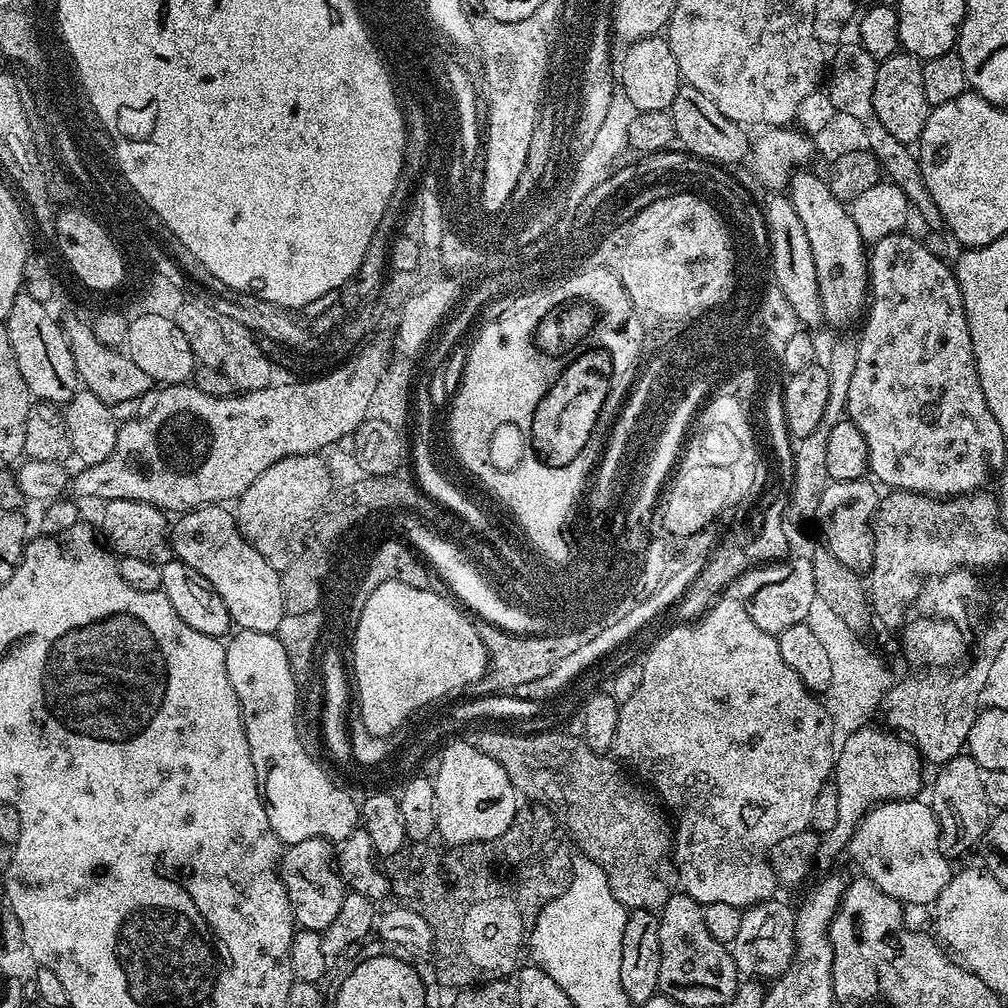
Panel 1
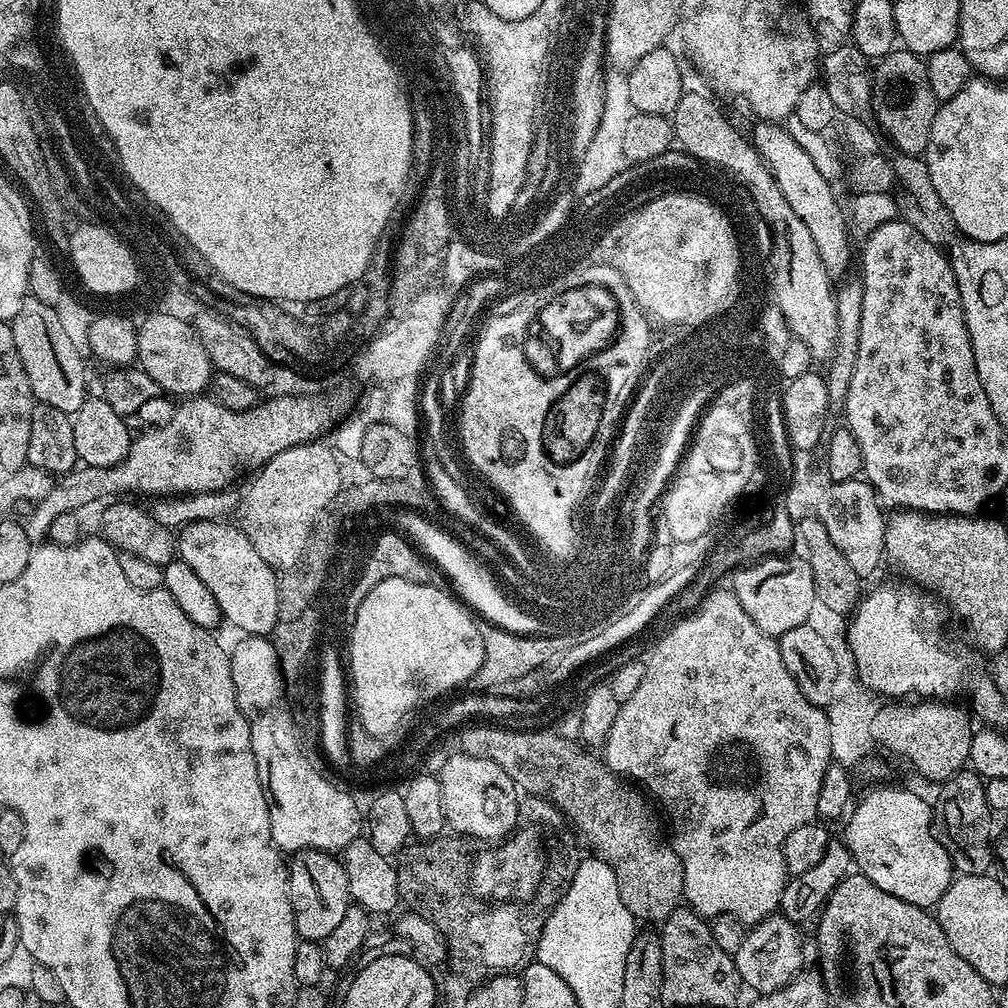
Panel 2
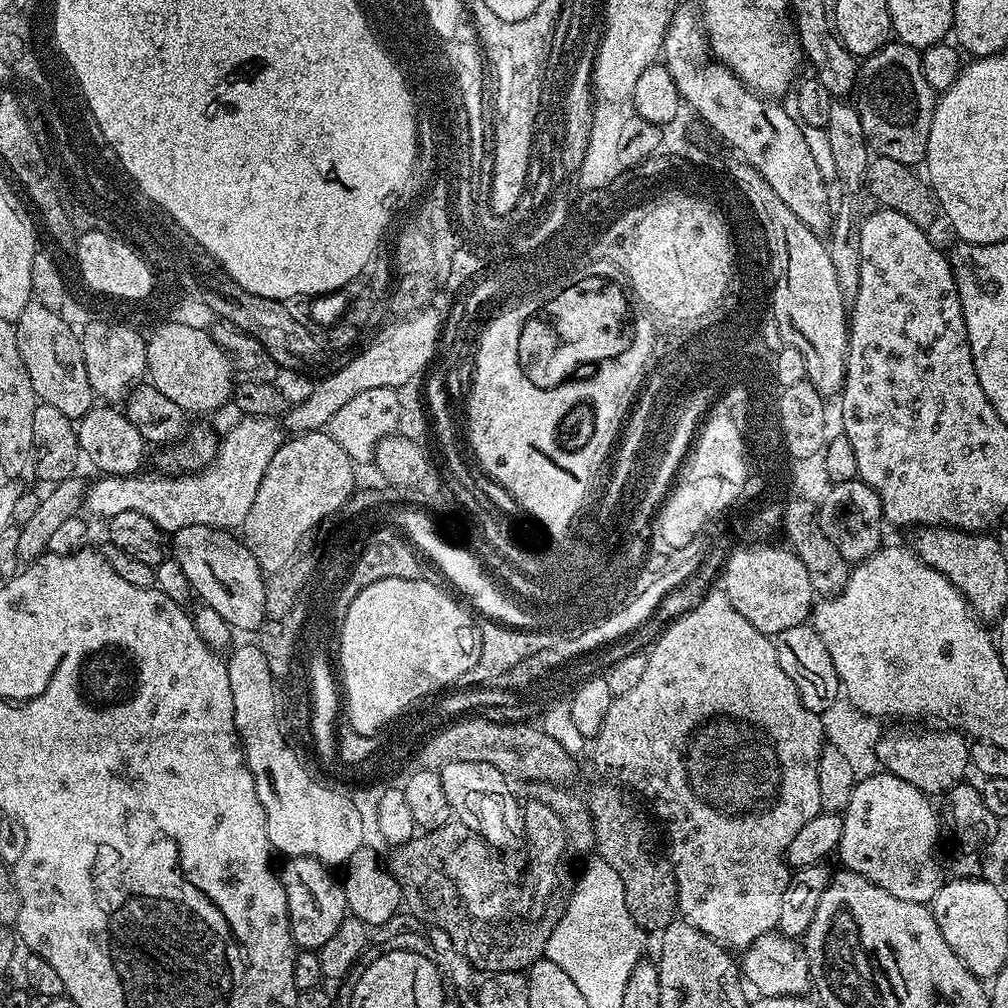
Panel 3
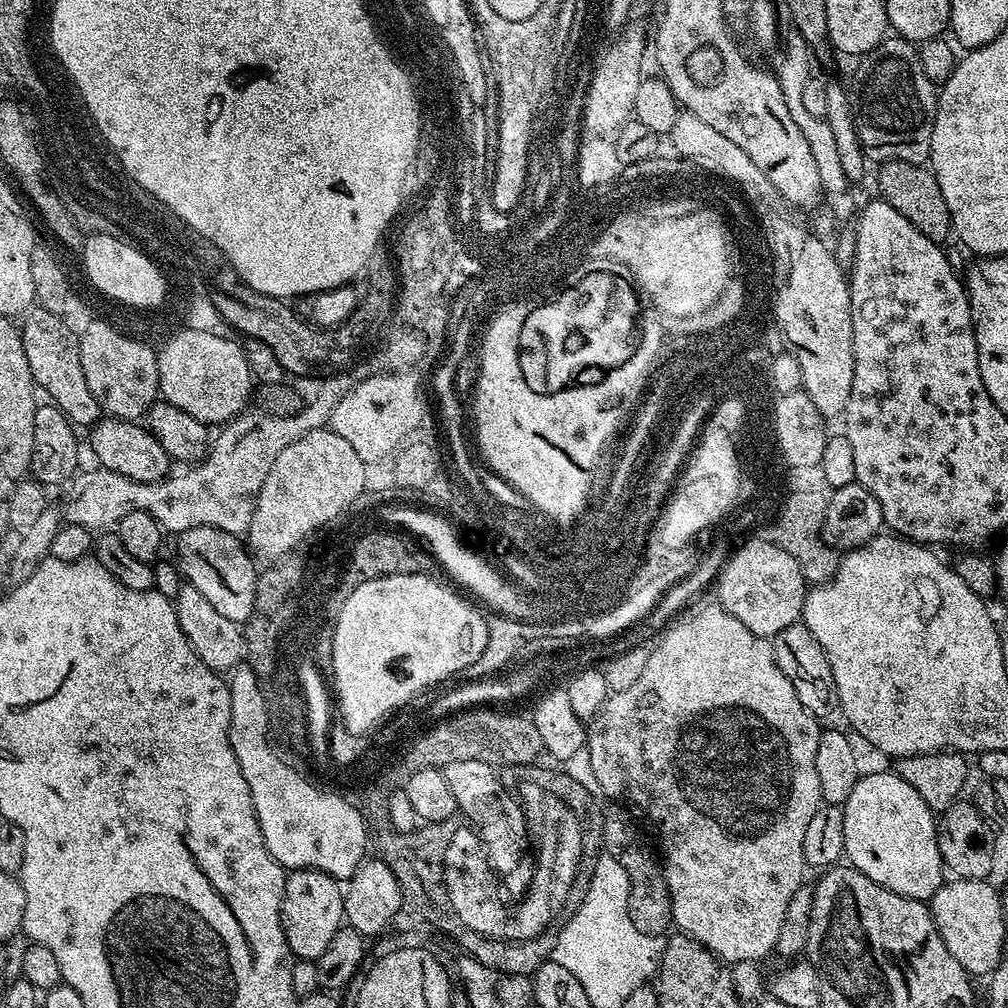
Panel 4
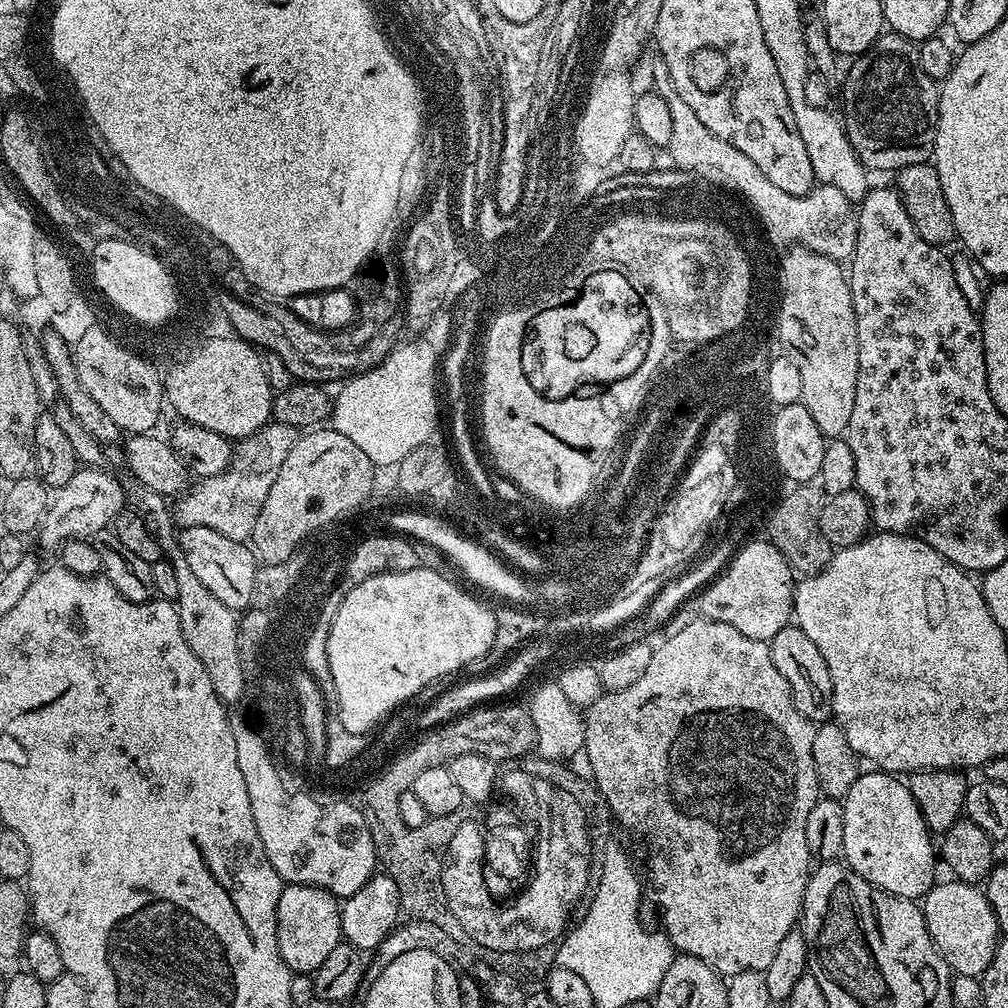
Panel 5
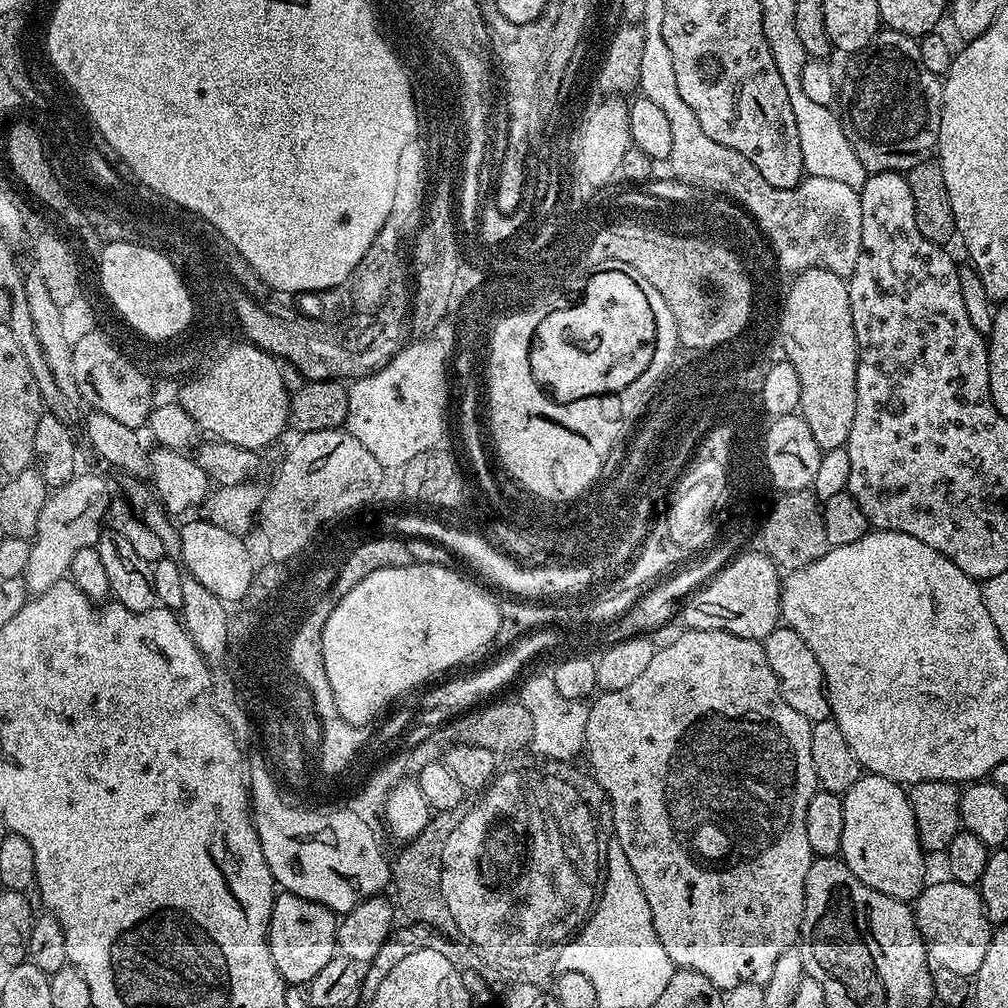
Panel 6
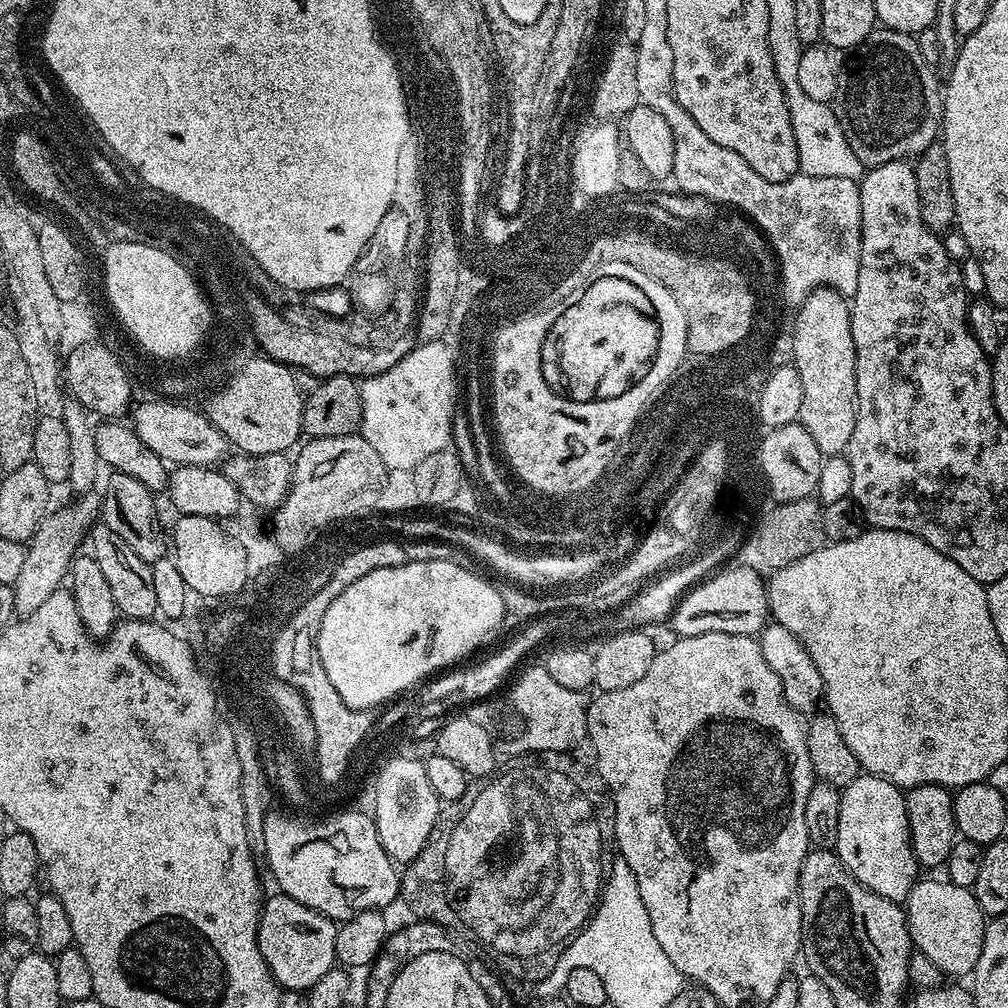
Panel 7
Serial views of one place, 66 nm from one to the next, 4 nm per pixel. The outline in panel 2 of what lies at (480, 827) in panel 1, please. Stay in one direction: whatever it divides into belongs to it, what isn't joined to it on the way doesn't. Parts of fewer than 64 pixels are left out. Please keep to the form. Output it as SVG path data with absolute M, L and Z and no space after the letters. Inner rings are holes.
M468 754L448 757L438 773L442 786L442 810L447 827L453 833L472 840L496 839L516 826L518 803L515 786L502 768L493 767L486 758L471 759Z

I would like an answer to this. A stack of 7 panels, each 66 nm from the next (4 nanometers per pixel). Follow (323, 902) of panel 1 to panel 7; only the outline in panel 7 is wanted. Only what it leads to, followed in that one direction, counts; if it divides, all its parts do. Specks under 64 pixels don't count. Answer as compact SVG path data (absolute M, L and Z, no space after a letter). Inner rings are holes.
M275 894L263 901L260 909L260 925L258 926L258 946L262 950L262 958L272 972L272 977L284 990L307 990L313 988L332 968L337 967L336 959L336 929L337 925L329 916L323 916L310 906L302 906L294 898L283 894Z

